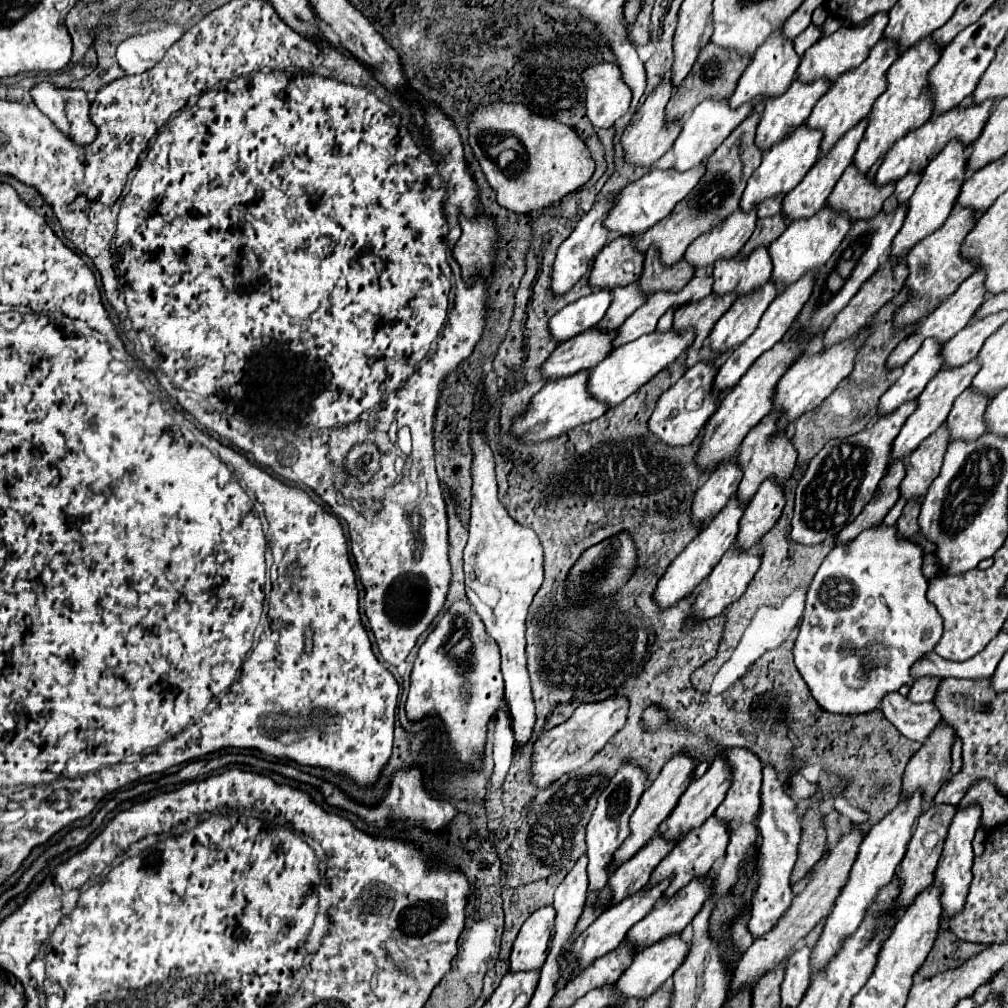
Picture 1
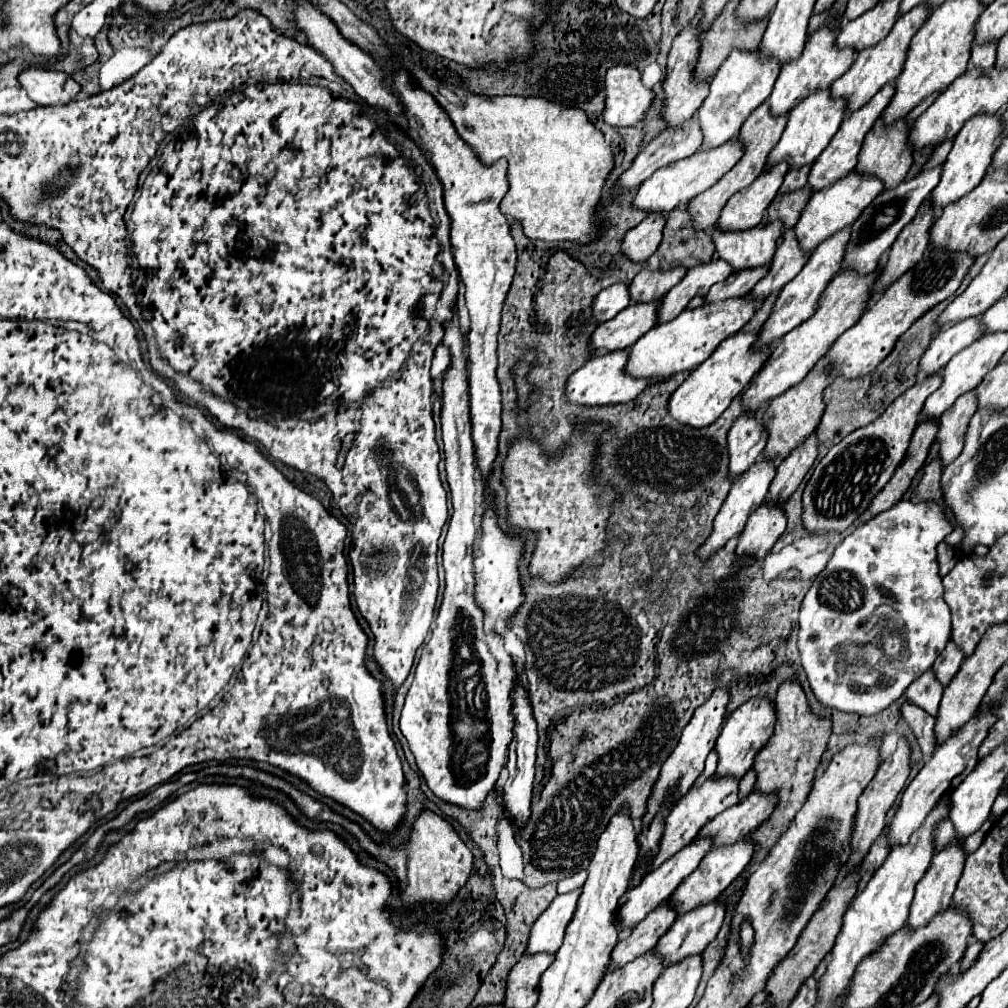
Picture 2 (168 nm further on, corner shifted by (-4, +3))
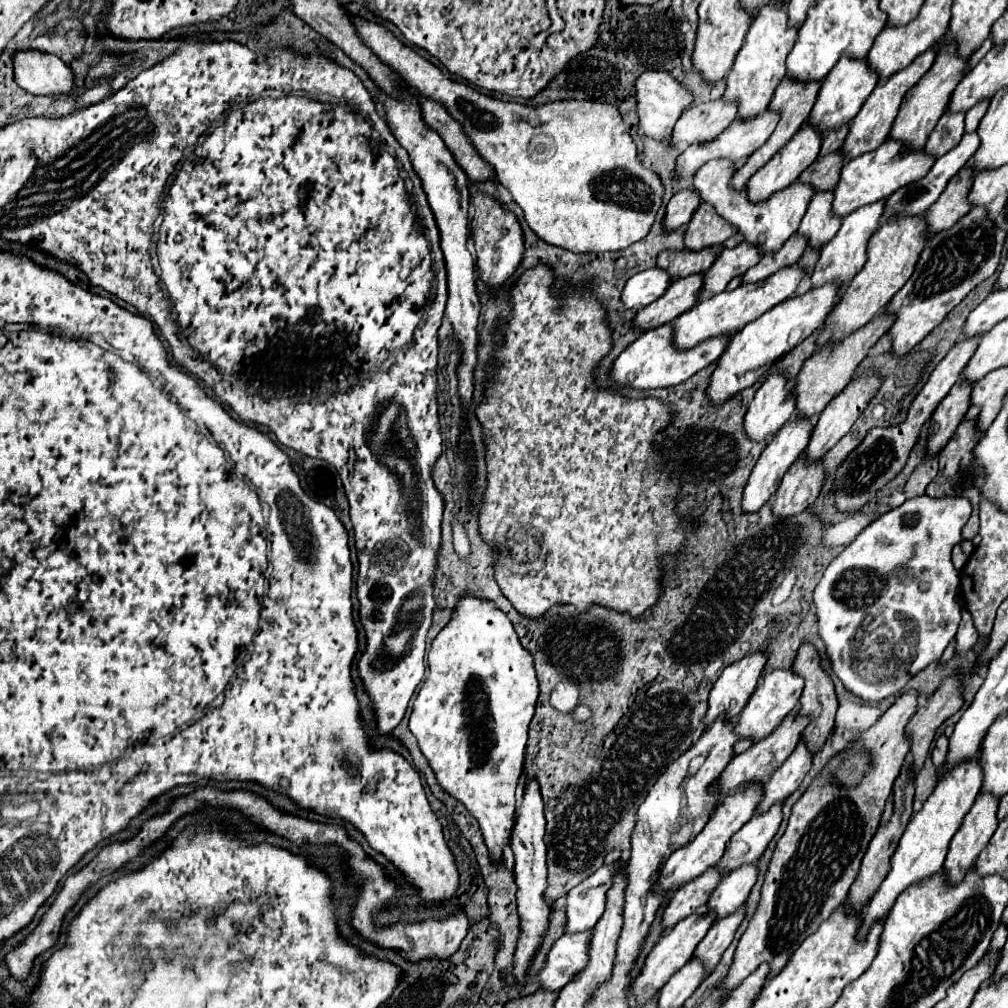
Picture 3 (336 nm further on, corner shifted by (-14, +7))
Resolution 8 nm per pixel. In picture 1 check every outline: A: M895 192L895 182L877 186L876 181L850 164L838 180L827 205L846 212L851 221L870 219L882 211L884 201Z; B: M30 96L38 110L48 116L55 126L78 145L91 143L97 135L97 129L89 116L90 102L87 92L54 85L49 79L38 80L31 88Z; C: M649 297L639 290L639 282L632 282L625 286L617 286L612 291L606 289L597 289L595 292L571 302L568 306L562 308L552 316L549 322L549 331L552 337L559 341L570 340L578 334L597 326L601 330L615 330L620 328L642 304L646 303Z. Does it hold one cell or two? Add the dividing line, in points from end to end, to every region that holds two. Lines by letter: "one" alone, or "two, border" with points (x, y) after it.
A: one
B: one
C: two, border (612, 291), (609, 308), (597, 325)

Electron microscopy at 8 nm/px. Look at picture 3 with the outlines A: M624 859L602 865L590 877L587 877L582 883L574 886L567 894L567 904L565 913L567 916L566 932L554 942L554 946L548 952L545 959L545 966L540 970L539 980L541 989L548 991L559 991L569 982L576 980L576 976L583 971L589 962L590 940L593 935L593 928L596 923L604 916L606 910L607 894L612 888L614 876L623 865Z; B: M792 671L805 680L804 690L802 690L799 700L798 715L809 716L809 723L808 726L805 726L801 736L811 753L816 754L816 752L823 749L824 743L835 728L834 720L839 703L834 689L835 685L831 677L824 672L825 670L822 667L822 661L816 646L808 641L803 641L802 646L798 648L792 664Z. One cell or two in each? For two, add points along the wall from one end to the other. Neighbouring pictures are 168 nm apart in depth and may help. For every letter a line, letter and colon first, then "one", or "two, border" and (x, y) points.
A: two, border (592, 929), (580, 932), (565, 932)
B: one

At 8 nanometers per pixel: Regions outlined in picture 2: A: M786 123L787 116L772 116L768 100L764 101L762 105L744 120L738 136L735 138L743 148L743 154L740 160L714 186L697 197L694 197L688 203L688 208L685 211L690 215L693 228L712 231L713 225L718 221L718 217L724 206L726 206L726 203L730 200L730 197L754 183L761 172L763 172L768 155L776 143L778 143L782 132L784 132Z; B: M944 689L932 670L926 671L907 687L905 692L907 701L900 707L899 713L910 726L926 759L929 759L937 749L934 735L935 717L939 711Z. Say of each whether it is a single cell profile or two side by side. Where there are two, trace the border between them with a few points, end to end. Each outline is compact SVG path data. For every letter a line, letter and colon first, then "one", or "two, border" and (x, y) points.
A: one
B: two, border (907, 700), (921, 706), (934, 718)

